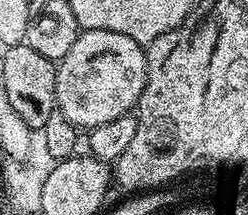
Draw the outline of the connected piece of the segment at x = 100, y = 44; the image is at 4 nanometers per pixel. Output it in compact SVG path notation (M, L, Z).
M112 30L79 31L72 50L64 54L64 58L56 64L56 98L57 108L64 112L68 121L78 130L99 128L108 122L116 122L116 118L129 116L138 107L138 99L146 89L148 78L148 62L143 45L137 44L128 34L116 34Z

